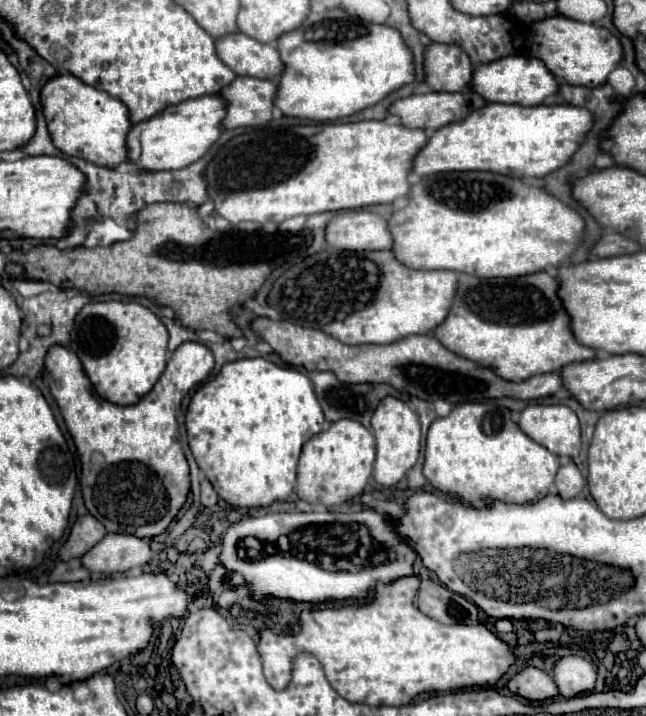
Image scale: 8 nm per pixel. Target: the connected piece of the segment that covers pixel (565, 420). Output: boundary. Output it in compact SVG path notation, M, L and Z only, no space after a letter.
M528 405L518 425L530 439L556 455L576 457L580 453L580 423L566 405Z

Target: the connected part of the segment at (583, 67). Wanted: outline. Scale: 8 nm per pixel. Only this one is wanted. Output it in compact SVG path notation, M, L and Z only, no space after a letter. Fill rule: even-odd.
M550 17L544 21L536 21L534 31L530 35L532 55L542 59L546 67L562 81L570 85L584 85L584 87L600 87L606 83L608 73L614 71L622 57L624 47L622 43L604 27L580 23L568 17Z

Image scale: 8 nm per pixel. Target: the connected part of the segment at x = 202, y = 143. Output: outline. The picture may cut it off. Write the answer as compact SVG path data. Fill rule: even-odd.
M206 95L206 99L188 99L186 103L178 103L178 107L170 107L170 111L162 111L162 115L154 115L154 119L148 119L146 123L136 123L128 135L130 163L142 163L146 171L172 171L188 167L204 157L206 151L220 139L226 111L228 103L222 95Z

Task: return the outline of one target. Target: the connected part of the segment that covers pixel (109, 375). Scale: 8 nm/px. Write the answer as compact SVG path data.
M96 301L84 305L72 327L72 351L84 365L98 395L116 405L134 405L166 367L168 329L158 315L132 301Z

